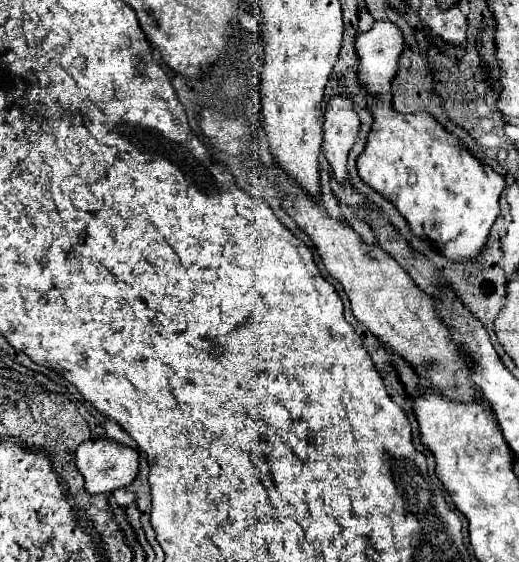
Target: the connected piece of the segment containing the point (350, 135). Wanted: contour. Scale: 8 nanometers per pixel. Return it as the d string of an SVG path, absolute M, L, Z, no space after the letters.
M334 96L328 102L326 114L324 114L322 152L338 184L348 182L350 178L346 170L346 156L356 140L358 128L360 128L360 120L352 108L352 102L348 98Z

